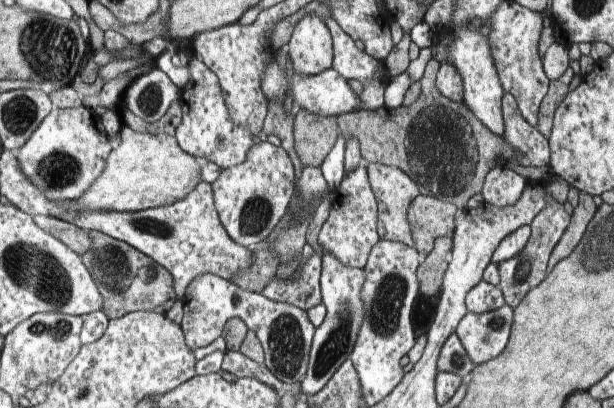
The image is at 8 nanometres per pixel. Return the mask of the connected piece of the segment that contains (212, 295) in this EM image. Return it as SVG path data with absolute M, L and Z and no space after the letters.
M214 274L201 275L200 278L194 279L193 285L186 291L186 297L182 300L184 316L181 327L185 332L186 343L193 348L193 351L210 345L222 335L227 321L238 318L246 324L248 330L256 333L265 353L264 364L280 381L287 387L304 381L308 373L309 354L312 351L313 337L316 333L316 325L309 318L307 311L291 303L268 299L262 292L244 290L232 280L222 279L221 276Z

